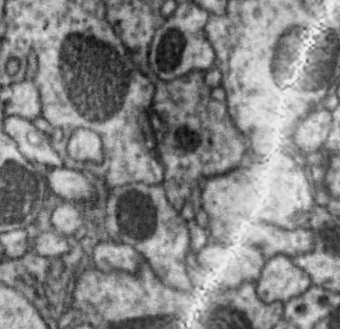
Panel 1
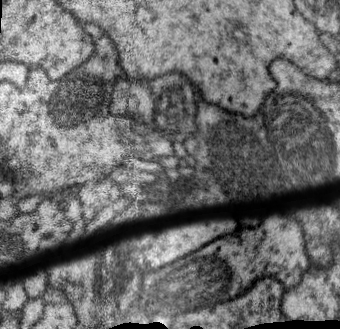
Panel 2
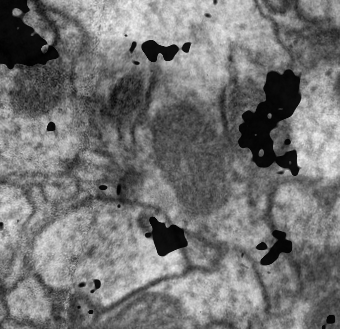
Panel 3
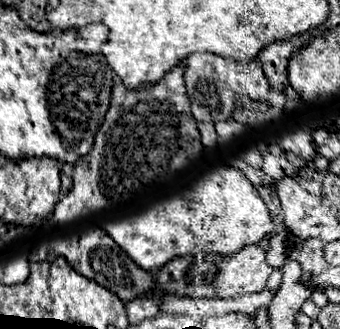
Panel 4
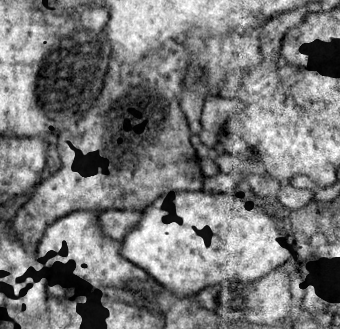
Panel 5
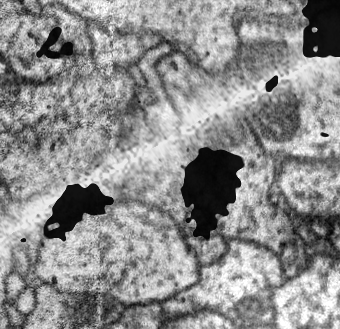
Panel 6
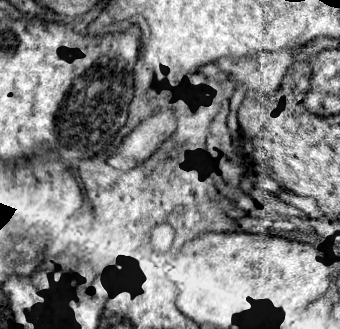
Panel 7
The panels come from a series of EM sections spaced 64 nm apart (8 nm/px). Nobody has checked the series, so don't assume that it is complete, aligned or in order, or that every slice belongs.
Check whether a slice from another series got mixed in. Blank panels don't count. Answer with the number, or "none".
1

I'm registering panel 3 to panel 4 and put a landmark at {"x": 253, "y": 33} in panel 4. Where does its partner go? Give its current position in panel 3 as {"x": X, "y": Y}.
{"x": 93, "y": 13}

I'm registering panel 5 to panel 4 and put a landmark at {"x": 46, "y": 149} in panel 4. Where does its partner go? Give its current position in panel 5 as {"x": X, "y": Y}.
{"x": 28, "y": 132}

